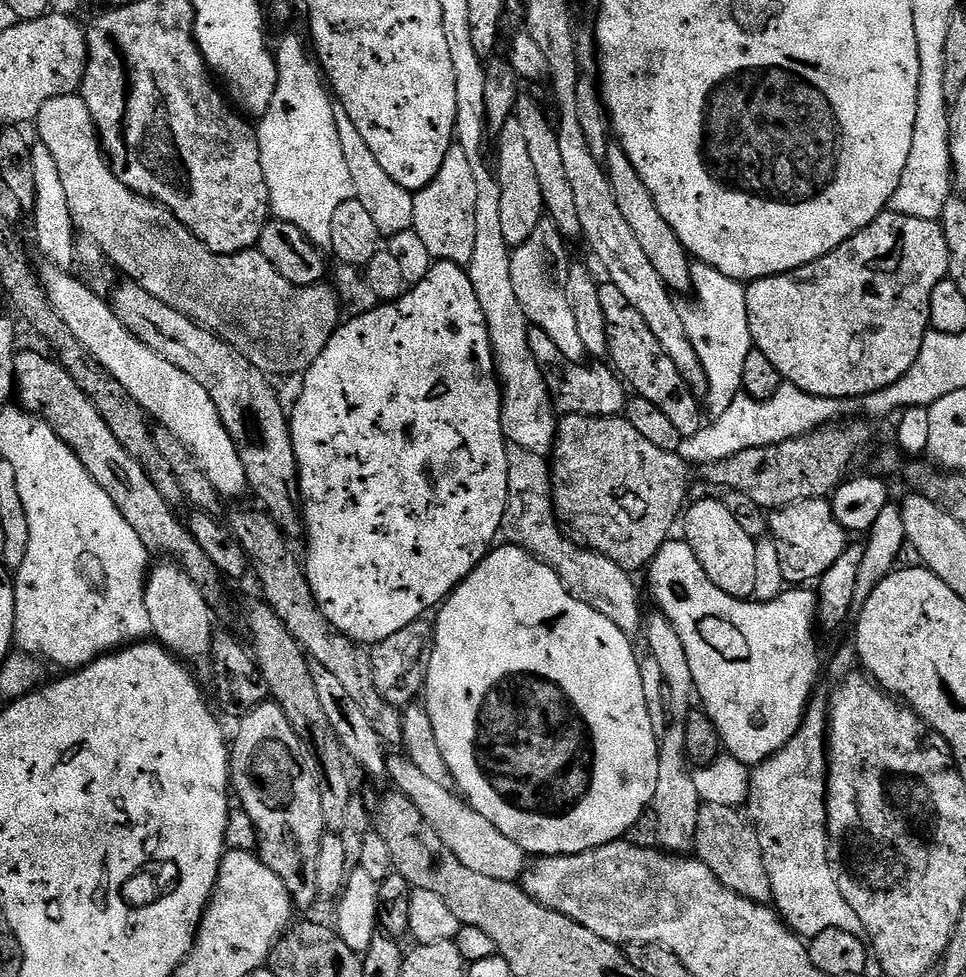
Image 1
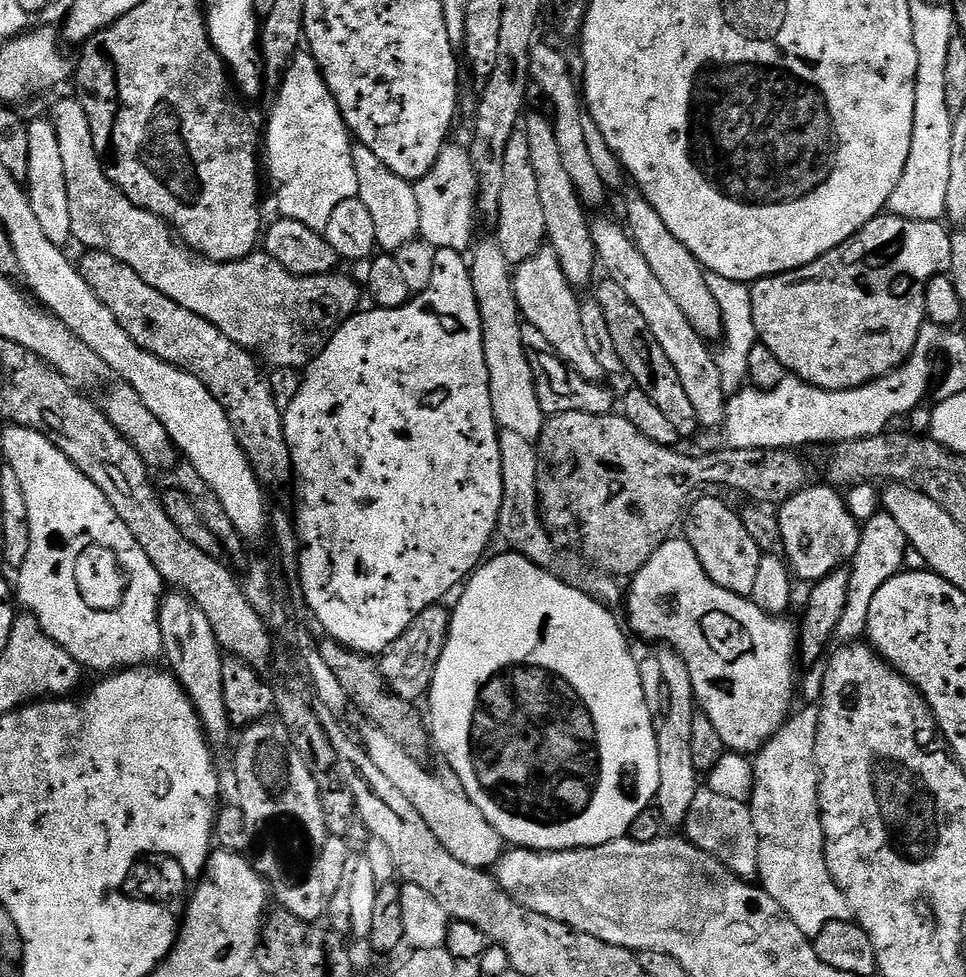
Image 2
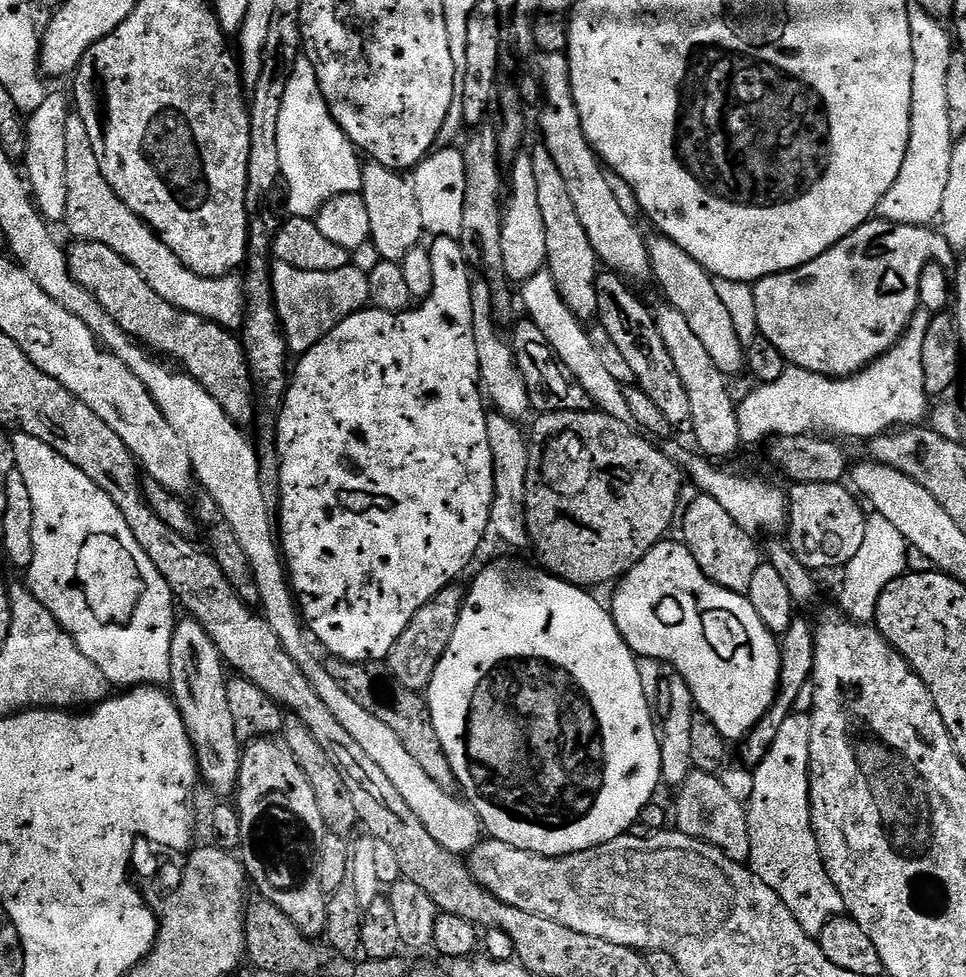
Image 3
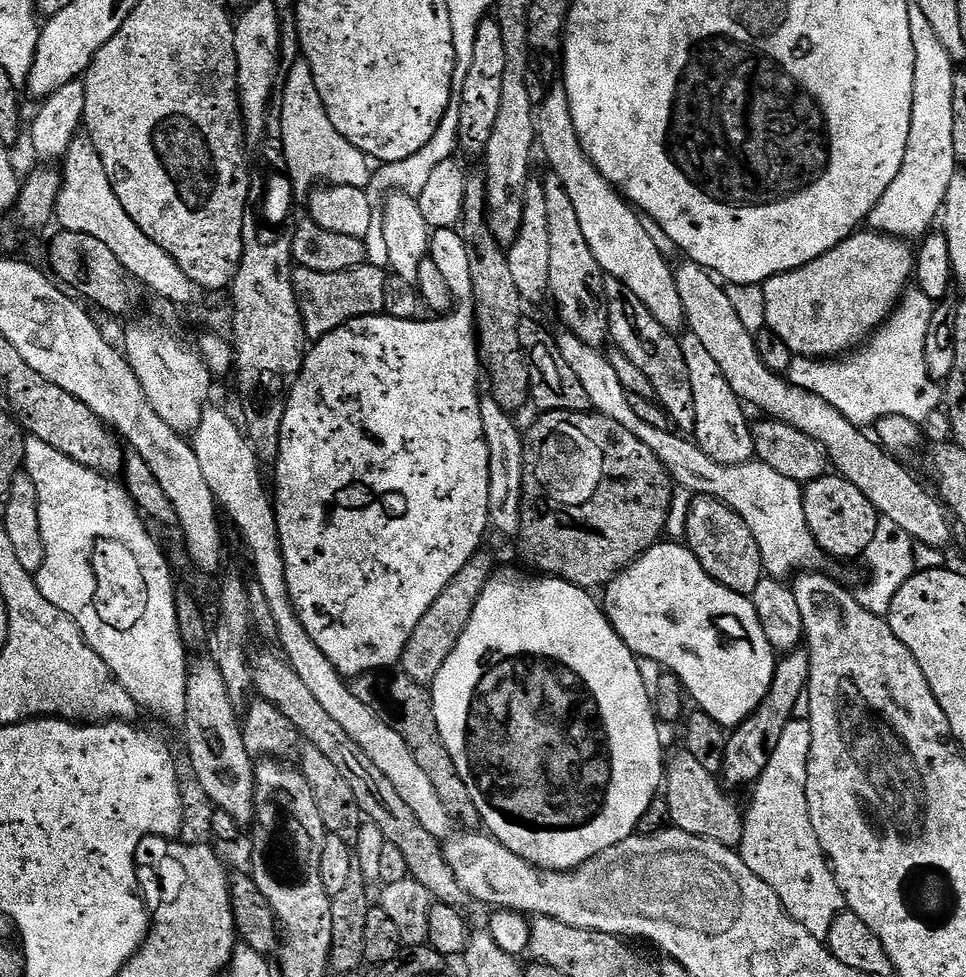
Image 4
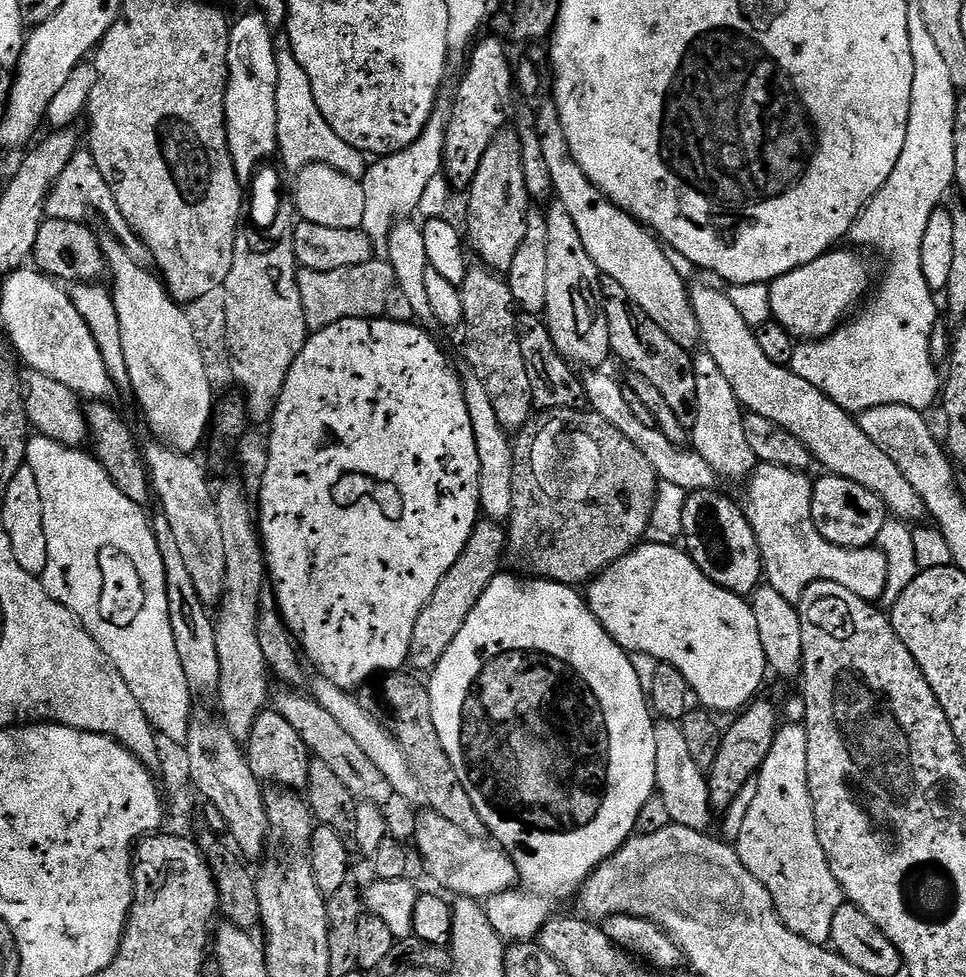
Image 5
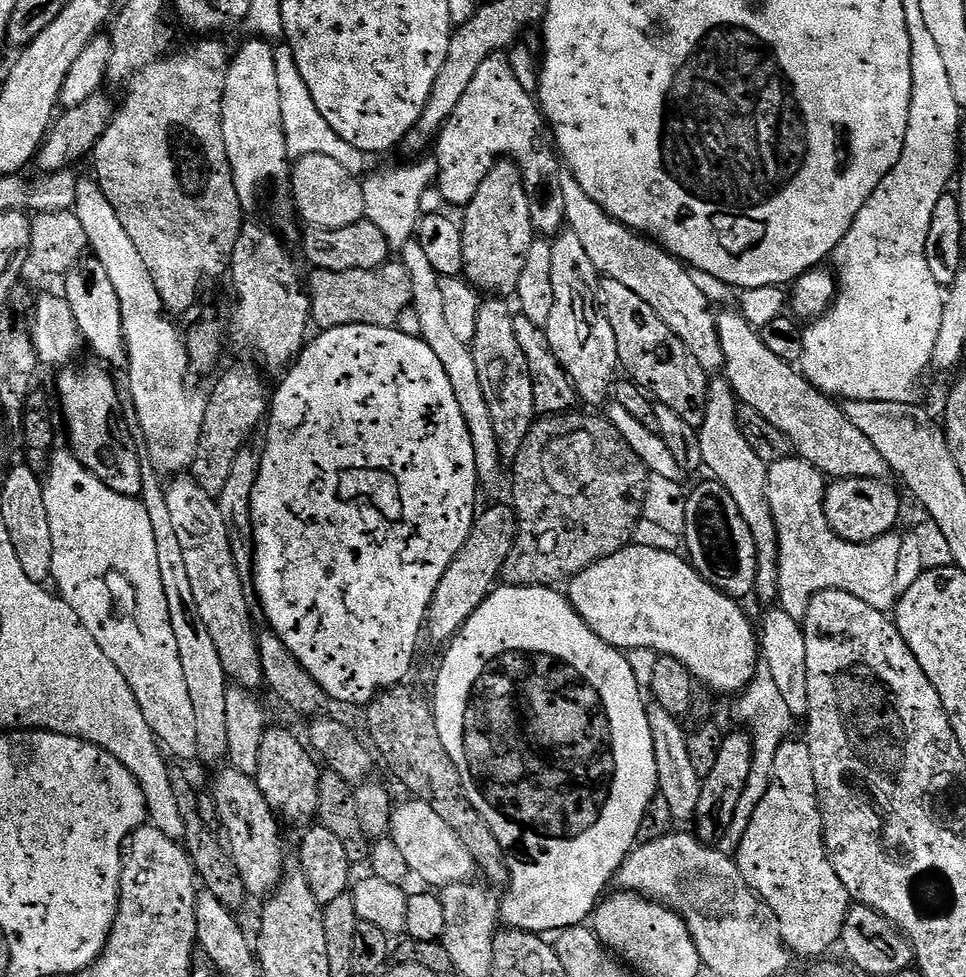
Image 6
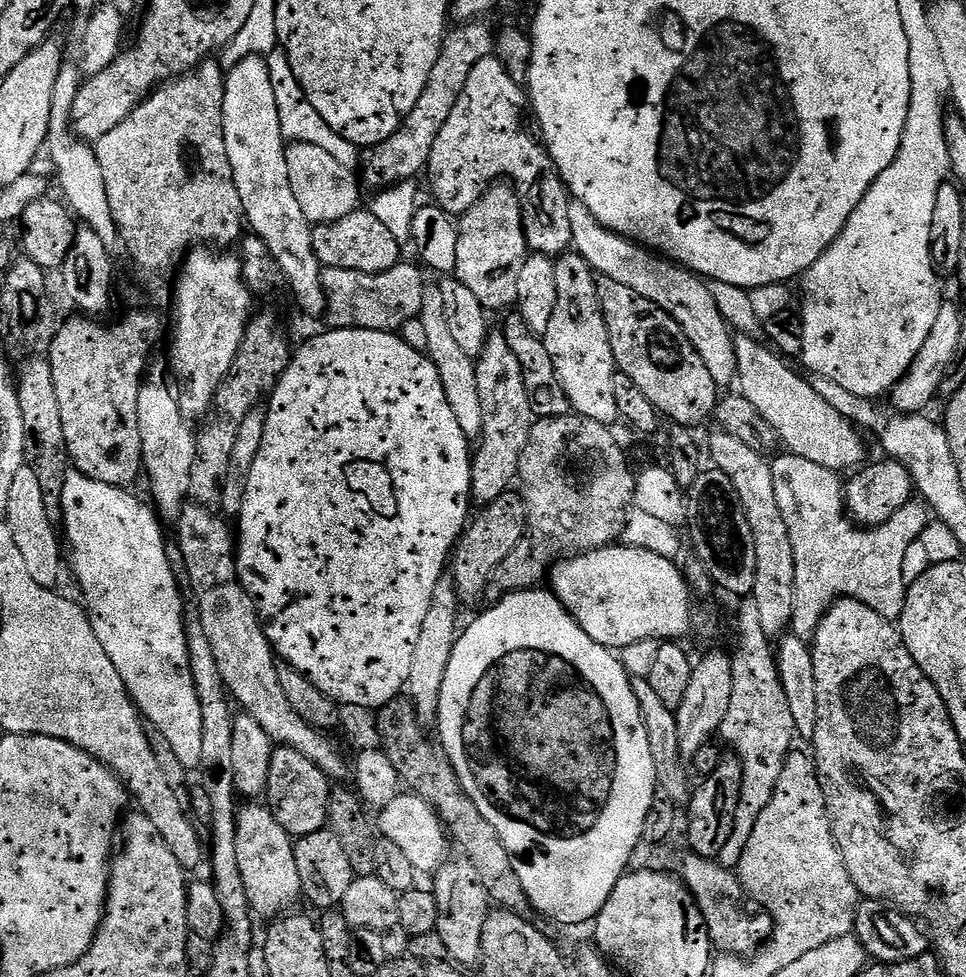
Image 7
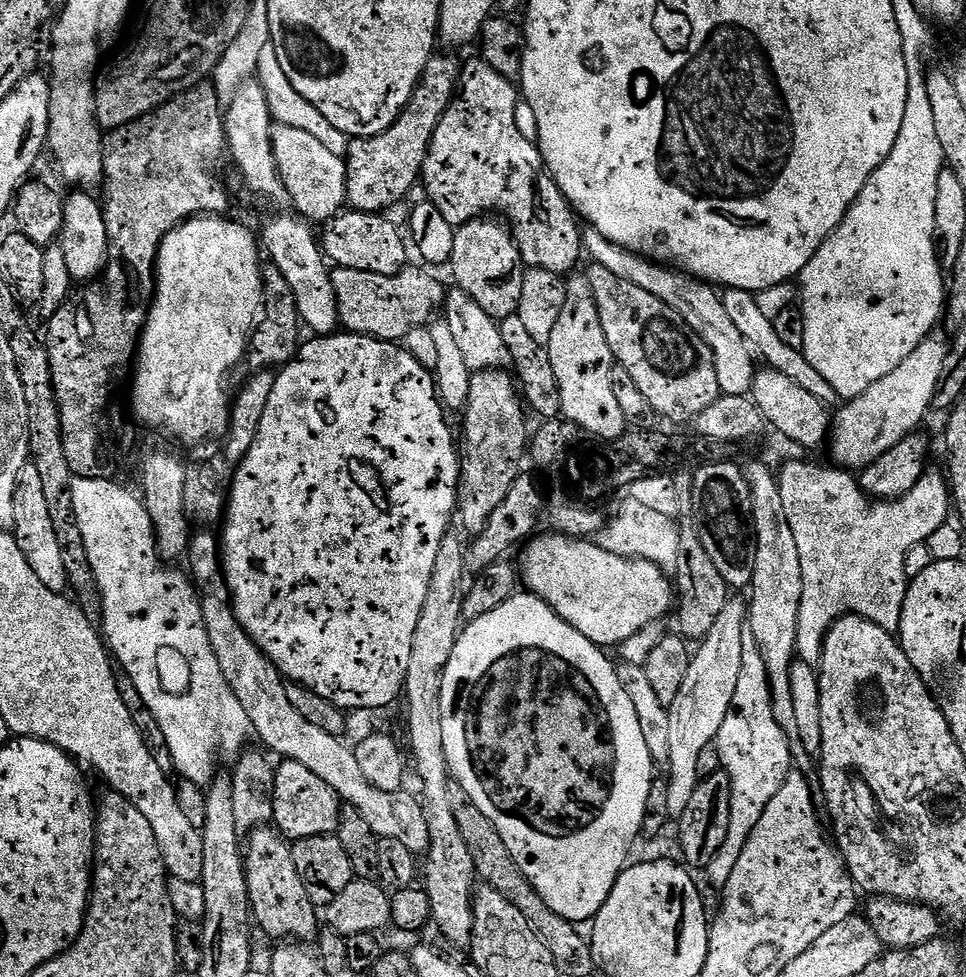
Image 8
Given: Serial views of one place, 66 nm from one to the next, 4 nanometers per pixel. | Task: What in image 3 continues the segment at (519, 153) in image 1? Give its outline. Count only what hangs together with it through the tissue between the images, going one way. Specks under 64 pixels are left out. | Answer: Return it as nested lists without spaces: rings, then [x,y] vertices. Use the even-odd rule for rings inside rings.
[[[520,154],[511,161],[506,176],[506,207],[502,226],[502,266],[503,275],[513,285],[523,286],[534,274],[545,271],[546,225],[542,222],[542,206],[538,203],[538,185],[534,179],[534,162],[531,155]]]

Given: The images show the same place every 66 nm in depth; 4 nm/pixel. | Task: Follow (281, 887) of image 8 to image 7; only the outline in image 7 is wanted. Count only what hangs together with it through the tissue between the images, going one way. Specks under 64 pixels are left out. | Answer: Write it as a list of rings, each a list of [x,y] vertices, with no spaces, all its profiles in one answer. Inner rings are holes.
[[[248,802],[236,813],[238,830],[238,870],[242,870],[242,884],[246,886],[248,905],[257,917],[265,916],[265,921],[272,922],[291,913],[296,903],[302,900],[302,878],[298,878],[298,862],[294,862],[296,849],[293,837],[288,835],[274,818],[274,814],[263,803]]]

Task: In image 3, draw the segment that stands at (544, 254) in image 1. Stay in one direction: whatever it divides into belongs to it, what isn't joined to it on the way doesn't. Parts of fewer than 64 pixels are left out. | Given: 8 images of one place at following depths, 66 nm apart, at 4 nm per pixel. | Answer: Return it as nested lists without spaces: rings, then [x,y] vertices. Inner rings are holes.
[[[545,270],[534,274],[534,278],[530,278],[522,286],[522,292],[524,292],[524,308],[528,311],[525,312],[527,319],[532,320],[534,326],[538,326],[538,330],[542,330],[546,342],[550,342],[550,346],[556,351],[566,370],[570,370],[570,374],[574,374],[582,390],[590,394],[593,405],[606,415],[618,418],[618,422],[634,425],[634,414],[630,414],[630,406],[626,406],[622,385],[606,371],[598,353],[594,350],[594,345],[590,343],[590,334],[585,321],[579,320],[572,313],[570,306],[562,298],[552,273]]]

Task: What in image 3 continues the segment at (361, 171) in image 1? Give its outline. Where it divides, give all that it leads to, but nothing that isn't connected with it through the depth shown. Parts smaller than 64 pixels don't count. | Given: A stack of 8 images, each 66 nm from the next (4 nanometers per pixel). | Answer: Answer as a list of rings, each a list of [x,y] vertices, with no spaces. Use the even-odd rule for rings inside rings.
[[[375,162],[365,163],[363,170],[362,195],[370,214],[371,247],[376,247],[380,260],[403,262],[410,250],[421,247],[423,240],[420,239],[425,239],[426,236],[422,214],[418,211],[418,198],[411,183],[401,173]]]

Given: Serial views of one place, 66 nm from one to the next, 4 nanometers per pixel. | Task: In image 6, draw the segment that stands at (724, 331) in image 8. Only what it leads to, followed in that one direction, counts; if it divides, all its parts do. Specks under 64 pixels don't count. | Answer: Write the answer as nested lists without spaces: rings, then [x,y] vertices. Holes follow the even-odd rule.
[[[571,174],[561,175],[560,185],[567,227],[578,234],[597,273],[601,277],[614,278],[614,282],[622,282],[622,286],[634,290],[634,294],[638,294],[642,302],[647,302],[654,314],[658,314],[658,318],[662,318],[662,322],[666,322],[666,326],[674,330],[682,346],[686,346],[686,350],[690,350],[690,354],[698,358],[698,366],[702,366],[709,374],[719,373],[724,367],[724,355],[716,330],[717,315],[706,295],[690,282],[687,267],[672,253],[664,251],[659,244],[605,214],[582,190],[582,186],[578,186]]]

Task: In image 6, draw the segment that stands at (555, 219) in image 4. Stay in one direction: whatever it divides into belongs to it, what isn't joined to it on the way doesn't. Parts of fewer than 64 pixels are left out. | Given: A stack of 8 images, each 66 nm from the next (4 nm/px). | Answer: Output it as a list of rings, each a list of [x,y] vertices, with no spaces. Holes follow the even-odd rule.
[[[571,230],[561,231],[551,245],[550,286],[554,307],[550,310],[550,322],[546,326],[550,350],[554,350],[554,358],[558,358],[562,370],[572,379],[577,397],[583,403],[585,400],[588,404],[603,405],[613,391],[620,359],[614,330],[596,303],[596,287],[600,285],[601,277],[594,262],[590,262],[578,234]]]

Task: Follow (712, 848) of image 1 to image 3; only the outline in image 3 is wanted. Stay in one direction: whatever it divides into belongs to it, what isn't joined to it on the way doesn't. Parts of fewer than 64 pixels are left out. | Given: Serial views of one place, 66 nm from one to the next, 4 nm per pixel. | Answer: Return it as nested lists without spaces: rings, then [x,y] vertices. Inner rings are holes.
[[[695,770],[689,772],[688,777],[684,779],[683,784],[679,785],[676,796],[676,816],[674,812],[675,827],[682,834],[686,834],[695,840],[706,842],[710,846],[714,846],[718,850],[722,850],[722,854],[726,854],[726,858],[747,861],[750,854],[750,830],[748,829],[748,809],[745,805],[738,802],[738,798],[732,797],[726,791],[726,786],[722,786],[719,775],[711,772],[697,772]]]

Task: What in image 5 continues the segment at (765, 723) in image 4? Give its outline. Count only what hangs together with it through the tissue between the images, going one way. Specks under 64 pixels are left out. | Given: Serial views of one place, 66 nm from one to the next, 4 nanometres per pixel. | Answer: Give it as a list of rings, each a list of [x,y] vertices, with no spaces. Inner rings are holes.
[[[757,698],[735,717],[736,720],[722,732],[722,746],[718,746],[718,759],[714,766],[707,769],[710,802],[717,813],[728,811],[730,802],[738,798],[742,786],[755,781],[766,754],[770,754],[770,746],[774,746],[776,731],[782,726],[780,708],[772,700]]]

